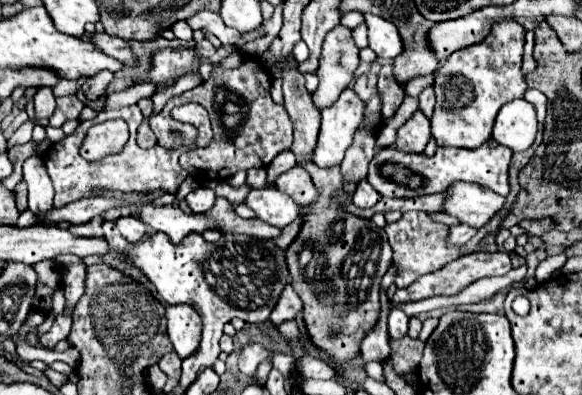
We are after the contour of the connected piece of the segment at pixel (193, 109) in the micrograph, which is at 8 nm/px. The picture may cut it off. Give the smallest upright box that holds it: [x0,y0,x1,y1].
[172,103,210,123]

